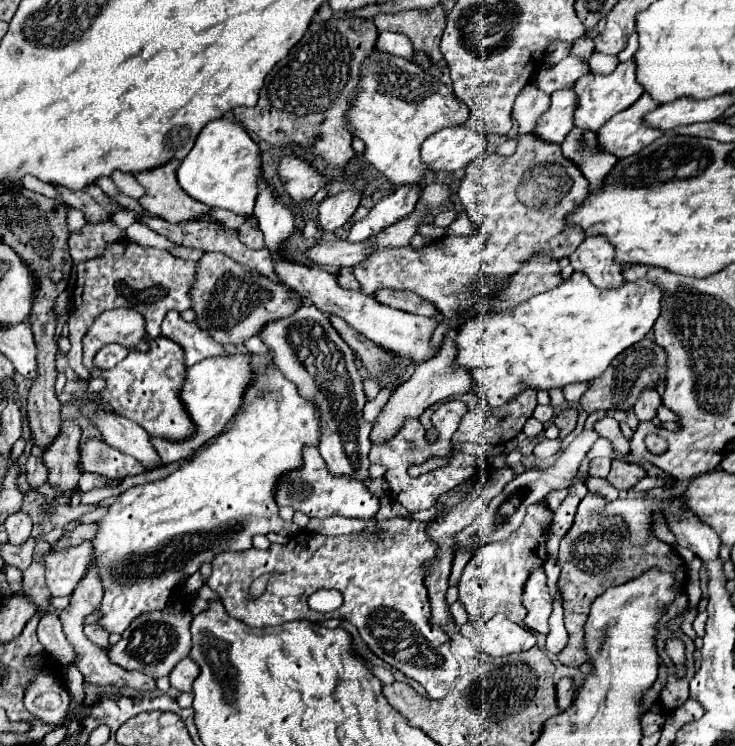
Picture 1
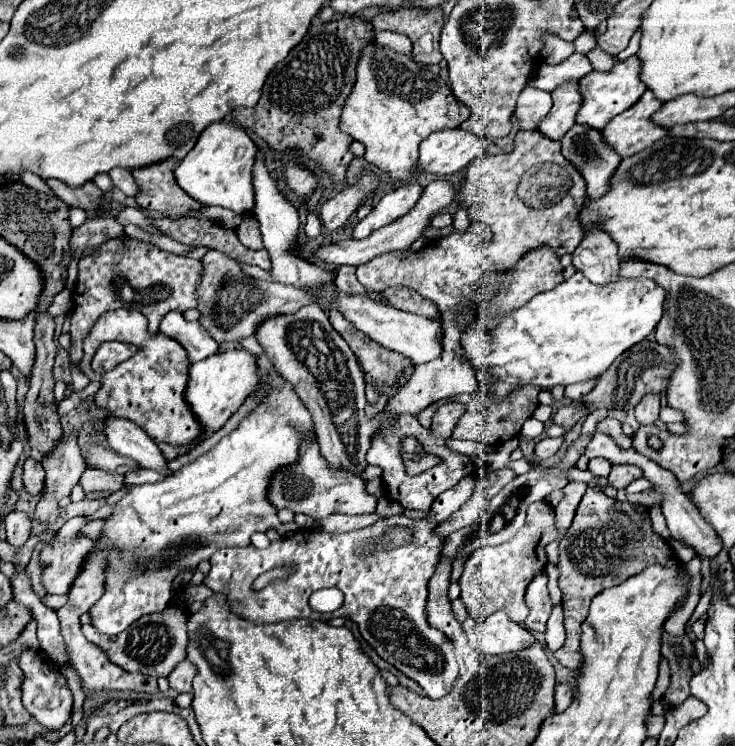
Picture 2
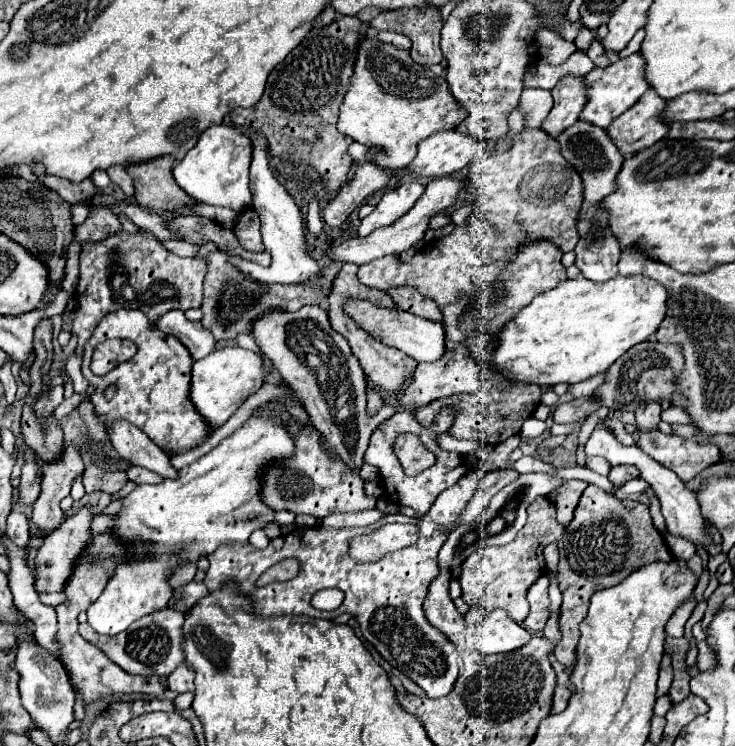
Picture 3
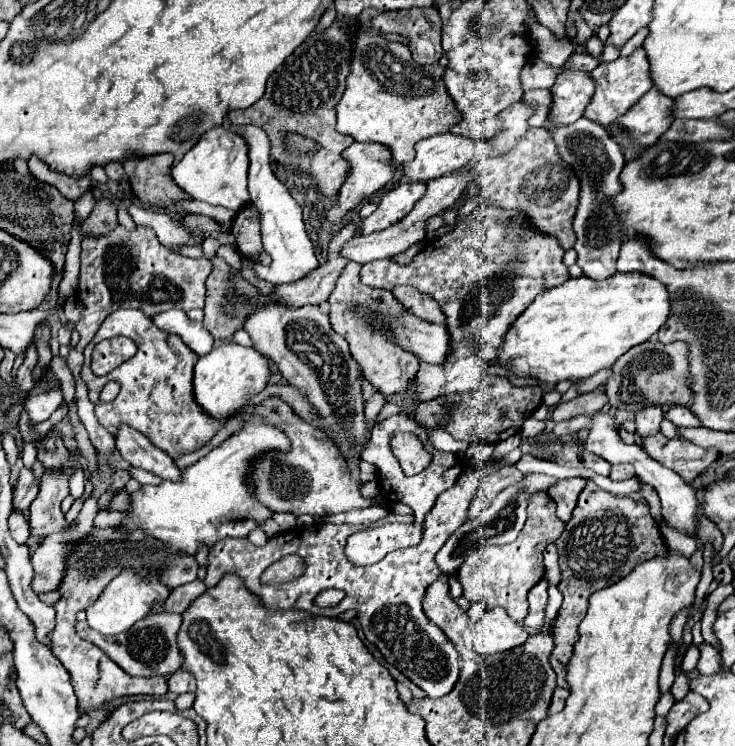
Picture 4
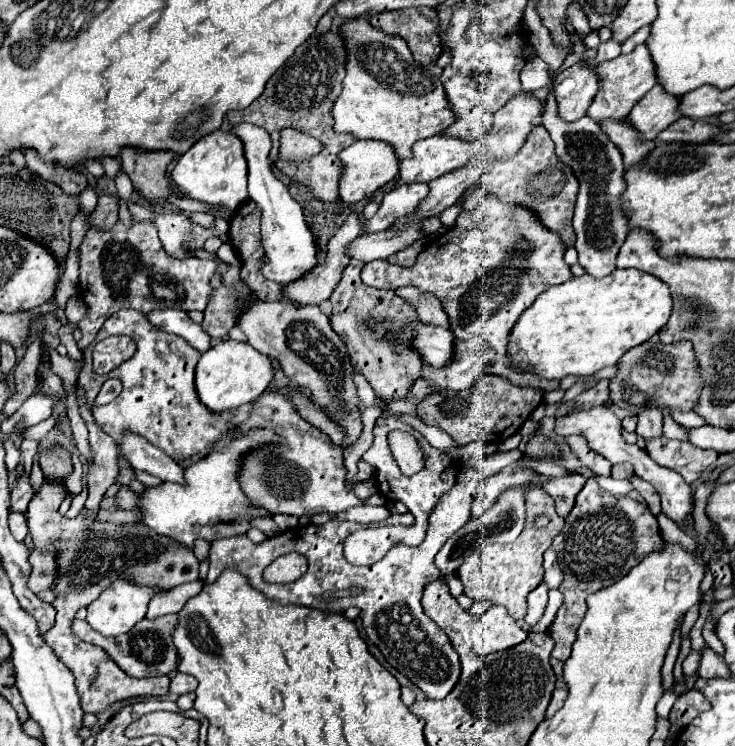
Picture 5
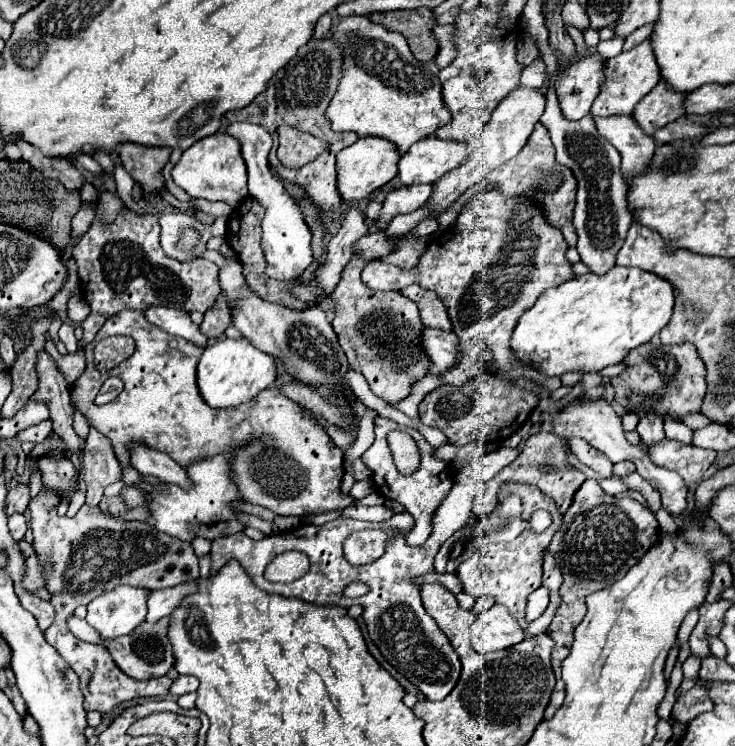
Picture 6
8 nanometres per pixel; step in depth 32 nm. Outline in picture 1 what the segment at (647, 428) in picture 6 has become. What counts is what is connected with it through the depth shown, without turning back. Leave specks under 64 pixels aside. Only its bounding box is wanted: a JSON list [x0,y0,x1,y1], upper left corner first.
[634,390,662,422]

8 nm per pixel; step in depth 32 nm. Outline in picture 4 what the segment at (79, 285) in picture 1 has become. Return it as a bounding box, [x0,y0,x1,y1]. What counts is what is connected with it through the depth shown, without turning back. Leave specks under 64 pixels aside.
[76,224,212,352]

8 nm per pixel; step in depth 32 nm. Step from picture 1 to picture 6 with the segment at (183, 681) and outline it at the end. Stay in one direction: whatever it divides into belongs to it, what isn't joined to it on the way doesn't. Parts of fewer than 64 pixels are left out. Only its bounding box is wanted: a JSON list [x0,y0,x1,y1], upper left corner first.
[170,676,198,696]

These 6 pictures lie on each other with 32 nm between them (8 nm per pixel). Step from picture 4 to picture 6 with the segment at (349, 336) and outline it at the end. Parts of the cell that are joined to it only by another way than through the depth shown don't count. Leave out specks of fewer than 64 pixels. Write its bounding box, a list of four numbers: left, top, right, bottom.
[332,256,432,404]

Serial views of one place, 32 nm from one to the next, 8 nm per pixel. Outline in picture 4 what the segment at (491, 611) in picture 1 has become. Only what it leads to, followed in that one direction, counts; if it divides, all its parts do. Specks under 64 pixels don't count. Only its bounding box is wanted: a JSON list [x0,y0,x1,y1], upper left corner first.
[458,492,564,622]

